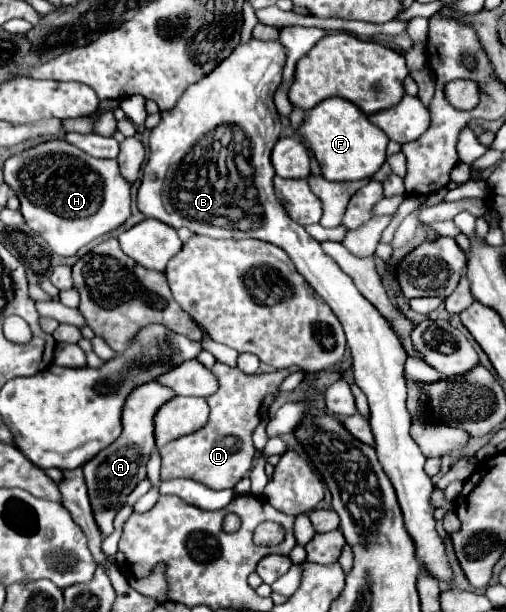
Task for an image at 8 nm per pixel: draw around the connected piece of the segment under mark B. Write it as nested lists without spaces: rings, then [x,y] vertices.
[[[252,38],[246,44],[238,44],[238,48],[234,48],[234,52],[226,60],[222,60],[218,68],[214,68],[200,82],[192,84],[180,96],[178,104],[170,112],[162,114],[160,124],[150,132],[150,142],[148,142],[150,158],[146,162],[142,184],[138,190],[138,210],[146,218],[156,218],[172,228],[186,226],[196,234],[206,234],[212,238],[256,238],[256,240],[276,244],[288,252],[298,272],[328,302],[328,306],[334,310],[334,314],[344,326],[346,340],[352,350],[354,380],[360,386],[360,390],[366,394],[370,404],[370,426],[376,440],[374,448],[386,476],[390,478],[396,490],[398,504],[404,516],[404,526],[416,546],[416,558],[420,560],[422,570],[426,570],[438,582],[452,582],[454,572],[446,556],[444,542],[436,532],[434,506],[432,506],[434,484],[430,476],[424,472],[426,456],[410,436],[412,420],[406,410],[406,376],[404,376],[406,352],[400,346],[390,322],[378,312],[374,304],[370,304],[358,292],[352,278],[344,274],[340,266],[322,250],[320,242],[310,238],[300,224],[294,224],[286,216],[286,210],[282,208],[280,200],[274,194],[274,186],[272,186],[274,168],[270,162],[270,152],[280,136],[282,124],[276,108],[272,106],[272,94],[280,86],[284,62],[286,62],[286,48],[280,44],[280,40]]]

